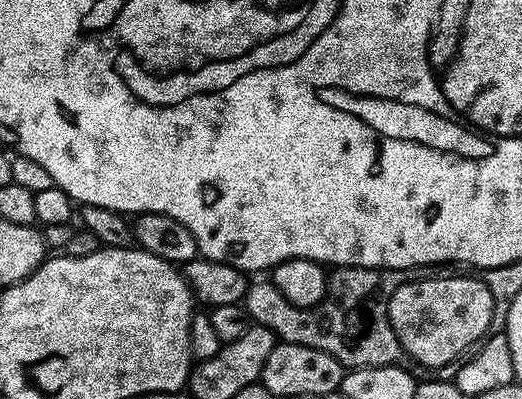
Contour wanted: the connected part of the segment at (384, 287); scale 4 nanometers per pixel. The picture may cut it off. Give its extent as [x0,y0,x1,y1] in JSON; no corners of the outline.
[243,267,407,368]

